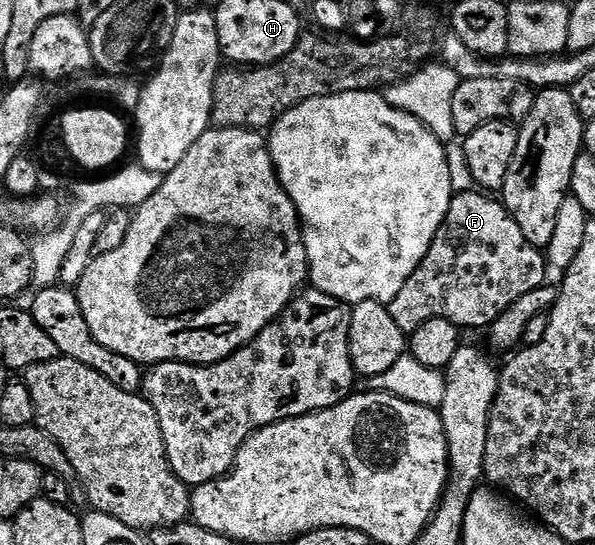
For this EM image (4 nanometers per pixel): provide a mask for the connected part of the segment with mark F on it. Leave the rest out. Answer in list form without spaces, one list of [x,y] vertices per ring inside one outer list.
[[[477,189],[462,191],[454,194],[447,217],[443,225],[439,225],[439,233],[435,233],[431,249],[427,249],[427,257],[423,257],[419,269],[407,277],[407,285],[399,289],[398,295],[387,306],[391,317],[395,317],[395,325],[399,325],[399,329],[406,333],[412,333],[419,329],[419,325],[423,325],[423,321],[432,319],[446,319],[458,329],[488,329],[499,313],[507,313],[507,309],[511,309],[511,305],[515,305],[523,293],[546,286],[545,271],[547,259],[542,248],[531,245],[531,241],[523,237],[523,229],[519,229],[504,202]]]

